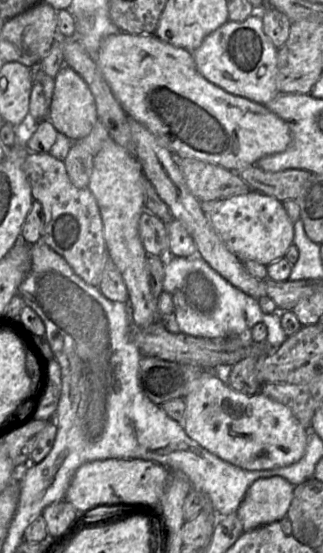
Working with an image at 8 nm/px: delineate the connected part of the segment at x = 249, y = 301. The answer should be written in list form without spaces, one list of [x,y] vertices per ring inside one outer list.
[[[198,255],[192,257],[167,257],[164,266],[162,290],[170,293],[172,296],[174,304],[173,313],[175,314],[180,333],[200,338],[239,337],[247,336],[254,325],[263,323],[268,331],[266,342],[271,347],[278,349],[287,339],[281,326],[278,311],[272,314],[262,312],[257,299],[234,287]]]

